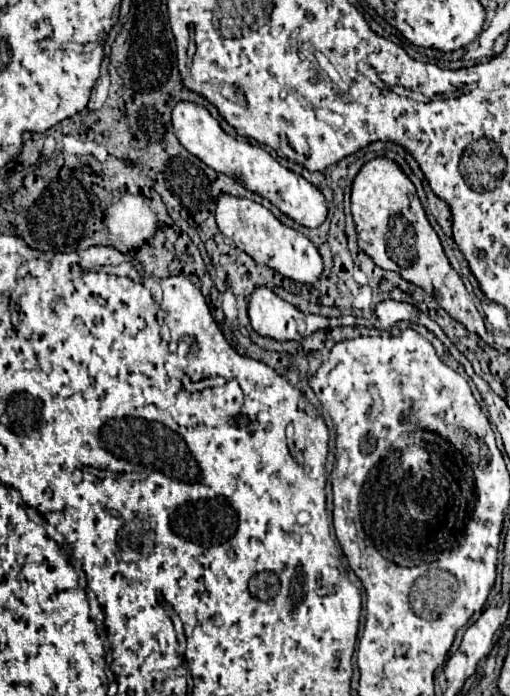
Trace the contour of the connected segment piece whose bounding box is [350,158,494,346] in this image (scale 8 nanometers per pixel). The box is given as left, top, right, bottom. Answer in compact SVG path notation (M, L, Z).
M374 158L370 162L366 162L360 172L356 174L354 182L352 182L352 218L356 224L356 232L358 232L358 246L384 270L394 270L398 272L404 280L424 288L426 292L430 292L438 304L458 322L462 322L470 332L476 332L484 342L488 342L490 346L494 346L494 336L486 330L484 320L480 316L480 312L476 310L470 294L464 288L464 282L460 280L460 276L456 274L456 270L450 266L444 248L440 244L438 234L434 232L434 228L430 226L426 212L418 200L416 188L412 184L412 180L402 172L402 168L390 160L390 158Z

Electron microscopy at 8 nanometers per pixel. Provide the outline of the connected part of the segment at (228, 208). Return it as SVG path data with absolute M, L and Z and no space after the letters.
M220 194L216 204L216 224L220 232L236 244L236 248L244 250L256 262L270 266L272 270L280 272L286 278L292 278L296 282L316 284L324 270L316 246L298 230L282 224L268 208L264 208L254 200L238 198L232 194Z

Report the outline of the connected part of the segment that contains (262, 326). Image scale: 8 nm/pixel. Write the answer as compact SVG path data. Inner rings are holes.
M260 286L252 292L250 302L248 302L248 316L252 322L252 328L262 334L262 336L270 336L274 340L302 340L304 336L320 330L320 328L330 328L330 326L354 326L360 324L362 320L358 320L356 316L340 316L332 322L332 318L324 318L318 314L300 314L300 310L296 310L292 304L288 304L286 300L282 300L278 294L274 294L270 288Z

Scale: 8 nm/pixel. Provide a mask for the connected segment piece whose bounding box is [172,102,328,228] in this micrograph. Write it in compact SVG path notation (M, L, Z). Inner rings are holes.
M178 102L176 108L172 110L172 128L174 128L174 134L180 140L180 144L188 152L198 156L206 166L214 168L216 172L228 174L232 178L240 176L242 178L240 182L248 190L268 198L276 208L280 208L286 216L290 216L298 224L302 224L306 228L318 228L326 220L326 214L328 214L326 198L314 184L304 180L300 174L284 168L262 146L250 144L250 142L240 142L240 140L228 136L220 128L218 120L212 118L212 114L204 106L198 106L194 102Z

